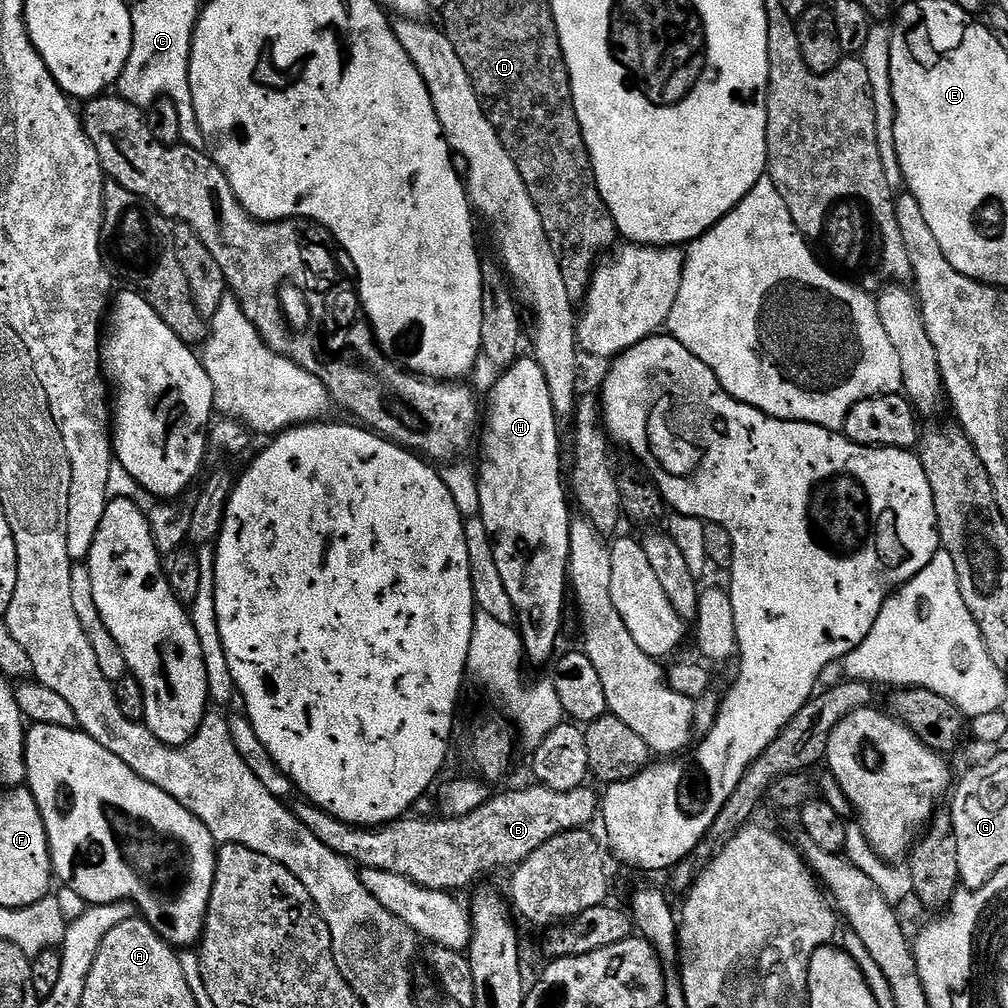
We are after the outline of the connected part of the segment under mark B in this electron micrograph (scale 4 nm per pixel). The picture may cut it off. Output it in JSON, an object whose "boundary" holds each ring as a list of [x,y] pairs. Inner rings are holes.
{"boundary":[[[535,786],[536,788],[520,788],[517,792],[504,792],[501,796],[493,795],[487,802],[478,810],[474,810],[470,814],[465,816],[453,816],[451,818],[435,818],[436,820],[428,820],[432,818],[418,818],[422,820],[412,820],[413,818],[401,818],[394,820],[390,824],[381,824],[379,826],[353,826],[342,822],[338,818],[334,818],[330,813],[323,812],[320,808],[317,808],[314,804],[307,802],[300,802],[300,805],[295,805],[294,811],[298,822],[302,822],[302,826],[306,826],[306,830],[310,830],[310,834],[314,834],[314,838],[318,838],[318,842],[322,842],[322,846],[330,846],[330,850],[334,850],[338,855],[347,858],[349,861],[355,862],[363,869],[373,868],[374,870],[386,870],[390,874],[402,874],[402,878],[410,878],[414,882],[418,882],[422,886],[427,888],[433,888],[439,892],[451,892],[455,893],[456,888],[468,888],[475,882],[479,876],[484,876],[487,872],[492,872],[495,868],[508,868],[511,869],[517,864],[521,864],[527,856],[534,854],[534,850],[538,850],[538,846],[542,846],[546,842],[550,842],[550,838],[554,838],[558,834],[563,832],[575,832],[577,830],[584,830],[589,827],[588,823],[592,819],[597,819],[598,813],[602,808],[602,800],[592,789],[592,786],[585,786],[583,788],[575,788],[574,790],[566,790],[565,792],[559,792],[558,790],[550,790],[543,786]]]}

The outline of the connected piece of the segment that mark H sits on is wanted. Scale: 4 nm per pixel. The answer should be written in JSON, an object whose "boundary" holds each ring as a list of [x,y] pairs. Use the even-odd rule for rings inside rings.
{"boundary":[[[517,358],[516,361],[511,364],[509,368],[503,369],[499,373],[497,378],[497,384],[493,386],[492,392],[489,392],[486,396],[486,401],[488,401],[488,408],[486,404],[486,419],[482,424],[482,440],[484,436],[484,445],[480,448],[480,464],[478,463],[478,498],[480,499],[480,511],[478,513],[478,518],[481,522],[486,526],[486,530],[490,534],[490,538],[492,539],[492,545],[494,546],[494,562],[498,562],[498,571],[502,573],[502,582],[506,586],[506,591],[510,594],[510,602],[514,602],[514,606],[516,607],[516,618],[518,621],[518,631],[520,633],[521,640],[524,641],[524,650],[529,661],[532,660],[536,664],[544,664],[548,659],[552,656],[552,651],[556,648],[556,643],[560,640],[560,627],[564,624],[564,595],[569,595],[570,592],[570,581],[568,578],[568,555],[570,554],[570,526],[572,525],[573,517],[571,515],[568,516],[568,500],[570,504],[570,496],[564,493],[564,486],[566,490],[566,476],[560,473],[560,428],[556,423],[558,423],[558,417],[556,415],[556,411],[554,410],[554,402],[550,402],[550,387],[547,385],[546,375],[542,372],[542,367],[538,364],[538,362],[533,358]]]}

